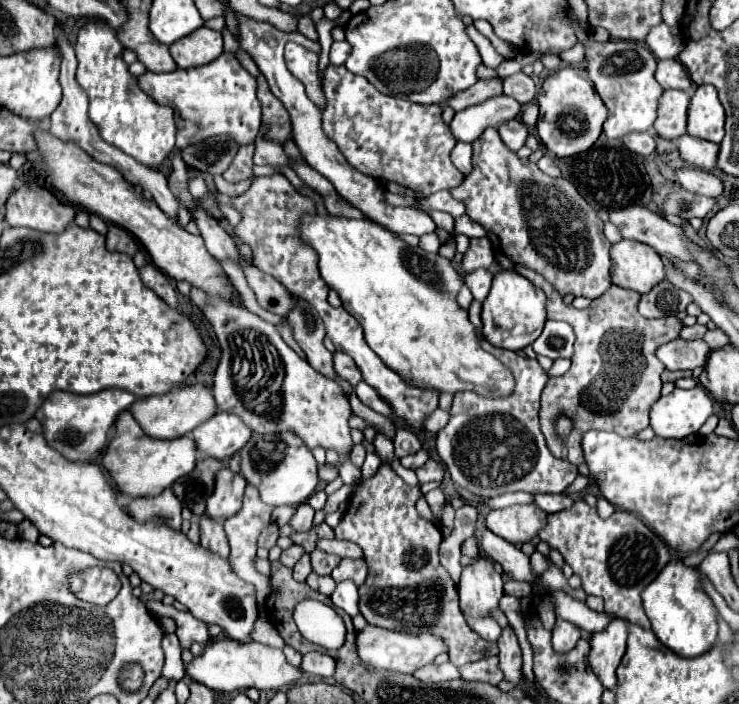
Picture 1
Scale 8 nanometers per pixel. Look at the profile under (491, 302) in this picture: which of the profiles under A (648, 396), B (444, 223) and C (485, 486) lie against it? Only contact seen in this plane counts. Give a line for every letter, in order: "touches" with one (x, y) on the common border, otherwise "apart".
A: touches (536, 286)
B: apart
C: touches (499, 346)

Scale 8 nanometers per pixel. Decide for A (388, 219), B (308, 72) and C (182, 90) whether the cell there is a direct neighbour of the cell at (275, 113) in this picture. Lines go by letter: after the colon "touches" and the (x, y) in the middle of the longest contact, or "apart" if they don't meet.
A: touches (281, 101)
B: apart
C: touches (258, 99)

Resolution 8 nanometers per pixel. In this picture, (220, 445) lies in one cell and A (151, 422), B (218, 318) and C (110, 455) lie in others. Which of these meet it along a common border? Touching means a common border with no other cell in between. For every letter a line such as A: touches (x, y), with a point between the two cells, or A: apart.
A: touches (204, 421)
B: touches (240, 418)
C: touches (195, 443)

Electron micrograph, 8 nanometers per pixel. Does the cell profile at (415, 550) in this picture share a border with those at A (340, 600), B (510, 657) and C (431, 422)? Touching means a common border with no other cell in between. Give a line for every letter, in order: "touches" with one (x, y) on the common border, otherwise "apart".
A: touches (357, 600)
B: touches (497, 648)
C: apart

